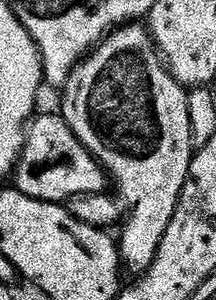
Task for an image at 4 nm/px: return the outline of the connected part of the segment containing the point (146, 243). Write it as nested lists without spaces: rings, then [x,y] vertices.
[[[129,23],[113,29],[80,64],[72,68],[62,93],[64,122],[103,167],[114,189],[116,185],[115,192],[126,210],[126,220],[118,233],[123,268],[127,272],[129,269],[132,275],[142,274],[154,263],[162,235],[166,235],[166,227],[170,227],[170,219],[174,219],[194,156],[188,110],[189,90],[174,79],[164,64],[151,32],[143,24]]]

